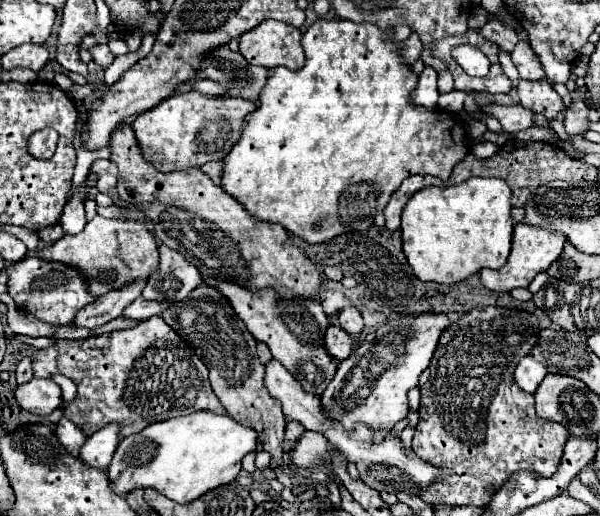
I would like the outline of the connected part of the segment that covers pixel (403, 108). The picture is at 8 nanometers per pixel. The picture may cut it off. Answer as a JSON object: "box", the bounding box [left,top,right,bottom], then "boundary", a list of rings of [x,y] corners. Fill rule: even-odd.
{"box":[223,19,469,243],"boundary":[[[317,19],[305,33],[303,33],[303,49],[305,49],[305,65],[299,71],[291,71],[287,67],[273,69],[271,77],[267,79],[267,85],[261,91],[261,105],[253,113],[245,117],[243,133],[237,145],[231,149],[231,153],[223,159],[223,189],[233,195],[237,201],[245,205],[251,215],[255,215],[261,221],[281,223],[289,233],[295,233],[303,237],[309,243],[323,243],[329,241],[341,233],[349,231],[363,231],[373,225],[373,219],[379,211],[385,209],[391,195],[399,189],[401,181],[411,175],[433,175],[441,181],[447,181],[453,167],[465,159],[469,153],[469,141],[465,123],[457,113],[445,113],[441,109],[425,109],[415,103],[411,103],[411,93],[417,87],[419,75],[411,69],[411,65],[403,63],[399,41],[393,37],[393,29],[381,29],[373,23],[353,23],[347,19]]]}

